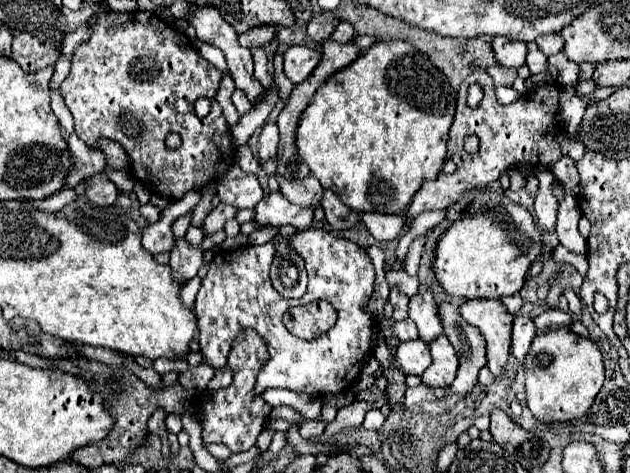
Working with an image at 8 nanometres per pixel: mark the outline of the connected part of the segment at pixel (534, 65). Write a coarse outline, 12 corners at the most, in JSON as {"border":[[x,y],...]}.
{"border":[[534,41],[528,43],[526,65],[532,75],[548,69]]}

